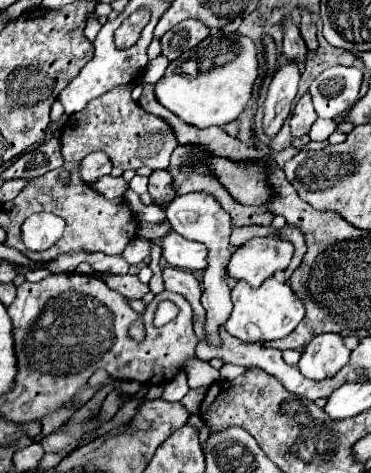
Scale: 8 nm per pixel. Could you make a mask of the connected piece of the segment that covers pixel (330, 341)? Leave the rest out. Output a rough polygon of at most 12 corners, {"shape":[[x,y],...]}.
{"shape":[[318,334],[302,352],[300,372],[336,376],[350,350],[340,334]]}

